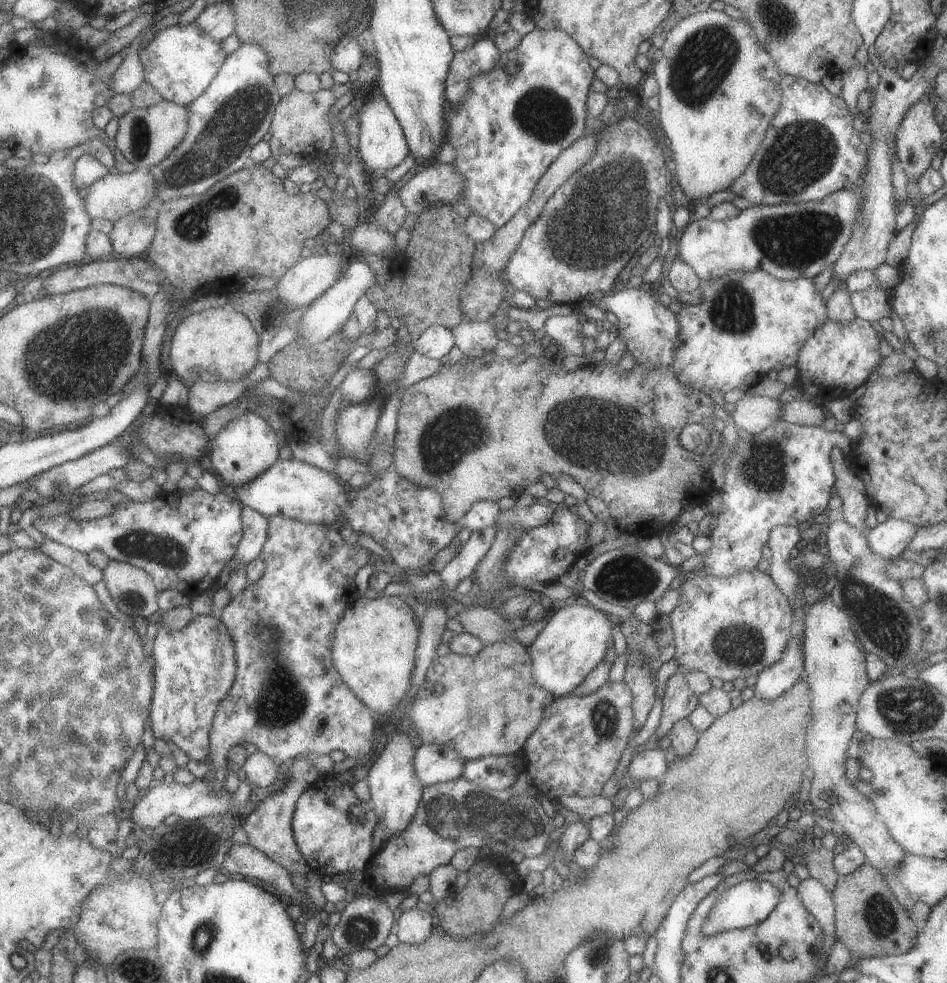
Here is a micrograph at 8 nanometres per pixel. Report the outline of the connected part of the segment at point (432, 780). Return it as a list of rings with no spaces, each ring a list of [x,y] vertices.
[[[423,744],[416,754],[416,774],[425,787],[432,787],[463,778],[468,762],[452,746]]]

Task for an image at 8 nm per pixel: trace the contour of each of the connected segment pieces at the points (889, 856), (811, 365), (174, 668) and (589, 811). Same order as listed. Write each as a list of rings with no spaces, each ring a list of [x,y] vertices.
[[[830,595],[808,605],[804,627],[804,677],[810,686],[810,724],[806,728],[806,752],[808,753],[808,774],[812,789],[807,802],[820,813],[830,814],[840,835],[850,838],[858,846],[866,863],[881,874],[892,872],[896,864],[904,860],[907,852],[896,843],[884,820],[872,804],[863,796],[845,775],[848,760],[847,750],[857,730],[858,704],[864,690],[871,681],[867,674],[866,652],[852,630],[852,624]]]
[[[860,318],[849,322],[826,320],[820,324],[820,328],[816,328],[816,332],[800,348],[796,360],[797,387],[804,399],[824,407],[830,401],[849,397],[852,392],[862,388],[883,360],[879,333],[872,323]]]
[[[200,615],[185,630],[172,632],[160,627],[153,652],[156,660],[156,694],[150,712],[151,729],[155,737],[172,740],[185,751],[190,759],[206,761],[211,757],[211,737],[220,704],[228,699],[235,688],[239,672],[237,648],[232,632],[223,620],[213,615]]]
[[[604,794],[594,797],[568,796],[555,802],[555,805],[559,804],[562,808],[576,812],[580,817],[591,820],[595,816],[603,816],[608,813],[617,814],[615,797],[616,795],[609,797],[604,796]]]

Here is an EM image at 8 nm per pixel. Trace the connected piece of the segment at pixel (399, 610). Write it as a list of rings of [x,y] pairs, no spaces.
[[[382,593],[376,600],[359,597],[336,630],[336,667],[348,685],[376,715],[390,714],[408,696],[415,679],[421,619],[412,601]]]

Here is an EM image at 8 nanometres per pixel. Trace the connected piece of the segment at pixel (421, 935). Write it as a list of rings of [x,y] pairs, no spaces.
[[[417,907],[403,913],[398,927],[401,943],[410,945],[427,942],[437,930],[436,924],[434,924],[434,914],[424,912]]]

